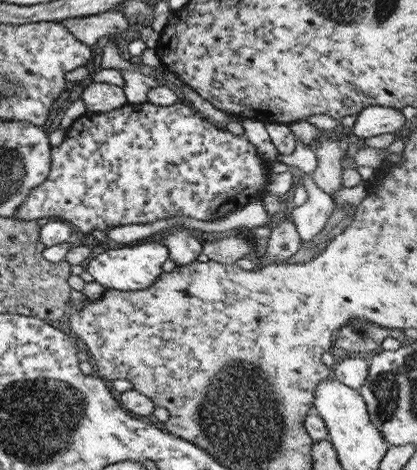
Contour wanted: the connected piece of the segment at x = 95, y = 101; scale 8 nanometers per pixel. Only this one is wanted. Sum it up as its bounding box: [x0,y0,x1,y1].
[80,82,127,114]

